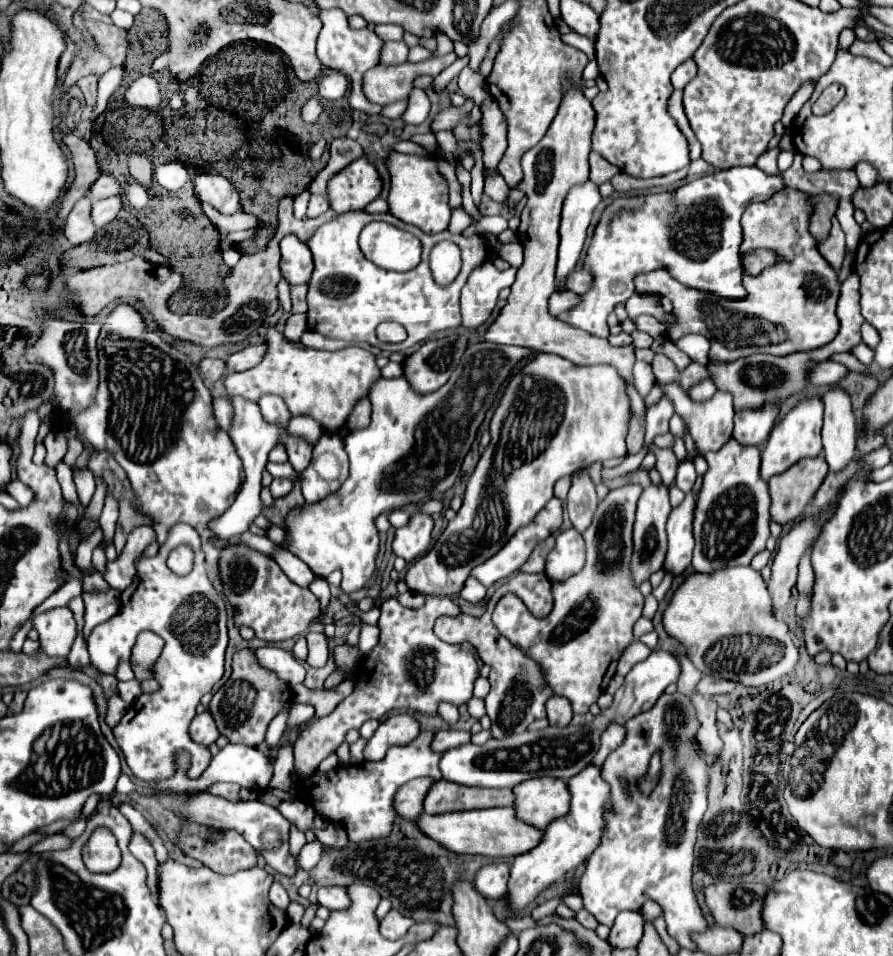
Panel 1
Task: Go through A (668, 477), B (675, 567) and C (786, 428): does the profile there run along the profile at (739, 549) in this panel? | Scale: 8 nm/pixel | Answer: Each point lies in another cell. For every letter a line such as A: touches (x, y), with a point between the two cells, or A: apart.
A: apart
B: touches (693, 520)
C: touches (760, 465)

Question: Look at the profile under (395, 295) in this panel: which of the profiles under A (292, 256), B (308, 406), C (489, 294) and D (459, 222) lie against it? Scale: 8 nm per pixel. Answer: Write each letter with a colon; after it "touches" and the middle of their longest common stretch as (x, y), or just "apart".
A: touches (312, 261)
B: touches (359, 344)
C: touches (462, 288)
D: touches (453, 232)

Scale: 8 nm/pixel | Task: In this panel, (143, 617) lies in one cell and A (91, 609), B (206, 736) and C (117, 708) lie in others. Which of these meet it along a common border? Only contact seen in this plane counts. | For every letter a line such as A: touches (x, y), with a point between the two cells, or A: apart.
A: touches (109, 618)
B: touches (192, 739)
C: touches (121, 718)

